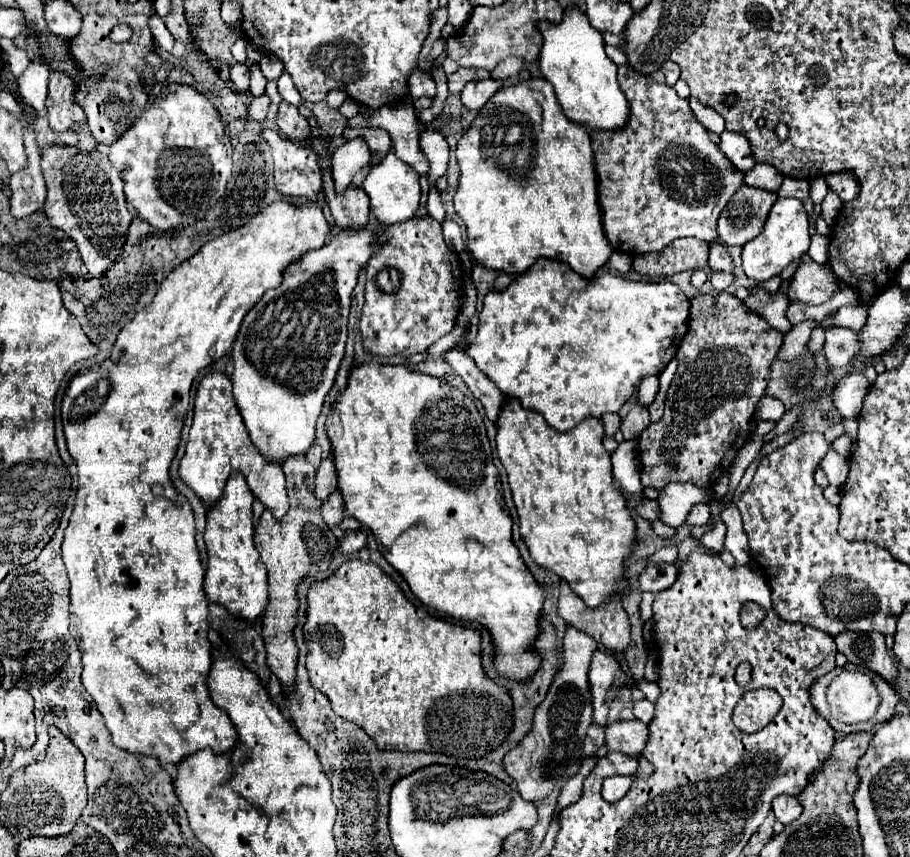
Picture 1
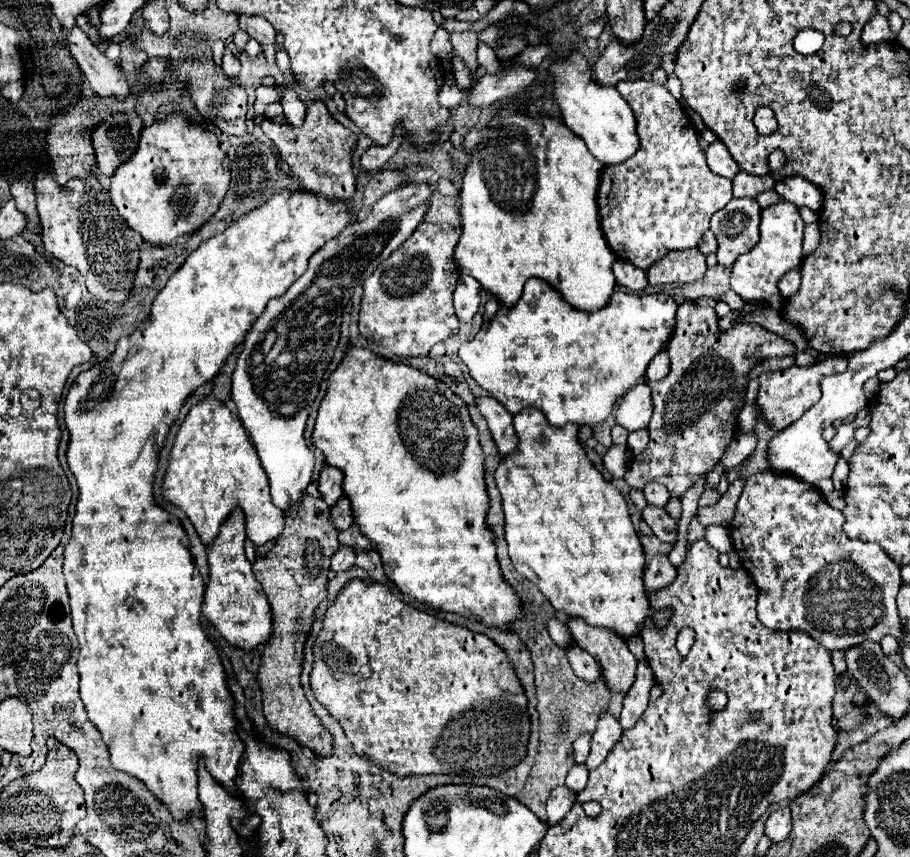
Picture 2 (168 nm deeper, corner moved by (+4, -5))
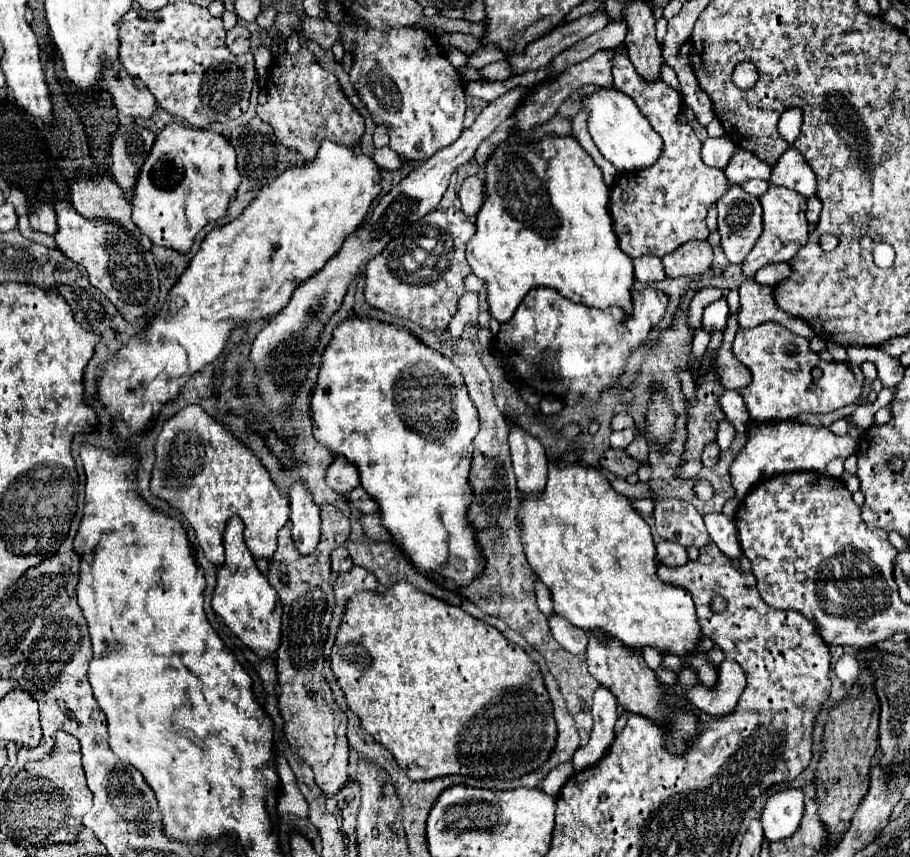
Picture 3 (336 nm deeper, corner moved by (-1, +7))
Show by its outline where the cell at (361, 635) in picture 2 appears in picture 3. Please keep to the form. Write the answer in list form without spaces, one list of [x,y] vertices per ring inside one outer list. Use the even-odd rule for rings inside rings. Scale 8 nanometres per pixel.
[[[407,581],[391,585],[383,595],[379,595],[379,591],[375,591],[375,593],[359,591],[351,597],[351,601],[343,613],[335,645],[333,645],[331,669],[333,669],[341,689],[345,691],[351,711],[355,715],[359,715],[363,729],[367,733],[371,733],[375,737],[375,741],[379,741],[383,747],[387,747],[393,753],[397,765],[401,769],[405,769],[405,773],[413,781],[437,779],[437,777],[445,777],[445,775],[465,775],[465,777],[475,777],[475,779],[491,777],[491,779],[505,779],[505,781],[519,779],[527,773],[537,771],[551,757],[551,753],[555,749],[557,723],[553,719],[553,703],[545,689],[539,665],[519,645],[507,641],[495,627],[471,617],[469,613],[465,613],[459,607],[447,605],[445,601],[419,591],[417,587],[413,587]]]

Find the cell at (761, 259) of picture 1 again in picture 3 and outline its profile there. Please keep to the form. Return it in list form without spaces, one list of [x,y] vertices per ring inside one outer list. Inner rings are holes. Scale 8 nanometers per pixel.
[[[769,185],[769,191],[765,191],[765,195],[761,195],[759,201],[763,207],[763,233],[741,265],[745,277],[753,277],[761,267],[769,263],[781,263],[793,259],[793,255],[807,243],[807,235],[809,235],[809,223],[805,219],[807,205],[803,195],[799,195],[793,189]]]

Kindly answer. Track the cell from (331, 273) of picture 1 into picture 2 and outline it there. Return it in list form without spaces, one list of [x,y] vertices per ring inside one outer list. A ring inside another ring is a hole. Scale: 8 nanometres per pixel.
[[[408,183],[378,199],[364,221],[344,227],[336,239],[312,255],[304,275],[282,297],[268,301],[266,311],[248,329],[240,345],[230,397],[268,475],[272,501],[280,509],[294,505],[312,479],[314,453],[306,445],[304,431],[312,403],[340,341],[344,307],[354,289],[412,235],[424,219],[428,199],[430,187],[424,183]],[[290,341],[298,341],[298,355],[290,349]]]

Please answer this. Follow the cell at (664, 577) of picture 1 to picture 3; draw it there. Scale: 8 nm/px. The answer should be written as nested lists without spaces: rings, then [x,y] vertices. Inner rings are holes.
[[[659,541],[657,543],[657,557],[661,563],[679,567],[687,563],[687,549],[681,547],[679,543],[669,543],[669,541]]]

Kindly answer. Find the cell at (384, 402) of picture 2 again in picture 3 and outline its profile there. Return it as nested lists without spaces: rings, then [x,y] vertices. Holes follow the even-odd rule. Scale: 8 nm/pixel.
[[[349,317],[345,319],[341,325],[337,325],[333,329],[333,337],[327,345],[327,349],[321,355],[321,367],[319,367],[319,375],[311,393],[311,421],[313,421],[313,435],[319,443],[323,443],[329,451],[345,455],[357,469],[361,475],[361,485],[365,487],[365,491],[379,503],[381,507],[381,515],[383,515],[383,525],[389,529],[389,533],[401,541],[401,549],[405,553],[405,557],[429,579],[441,583],[447,589],[455,589],[455,587],[463,587],[469,581],[473,581],[481,571],[483,571],[483,559],[477,551],[475,545],[475,533],[473,527],[467,523],[465,515],[467,515],[467,505],[473,499],[471,493],[471,485],[469,485],[469,465],[471,465],[471,457],[461,457],[461,451],[471,451],[471,443],[473,437],[479,431],[479,417],[477,417],[477,409],[473,405],[473,401],[467,395],[467,387],[463,381],[463,375],[459,371],[459,367],[455,367],[449,359],[445,359],[441,353],[429,349],[425,343],[421,343],[421,339],[417,339],[407,327],[401,325],[393,325],[393,323],[383,323],[371,317]]]

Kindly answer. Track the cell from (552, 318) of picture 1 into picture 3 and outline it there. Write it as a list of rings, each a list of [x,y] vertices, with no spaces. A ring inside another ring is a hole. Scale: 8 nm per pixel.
[[[533,289],[513,319],[501,325],[491,355],[497,365],[501,365],[503,357],[511,361],[517,379],[541,395],[559,397],[565,405],[597,401],[605,389],[617,383],[629,355],[647,341],[651,327],[663,319],[667,297],[657,289],[633,291],[633,307],[633,317],[625,319],[619,307],[589,309],[561,297],[553,289]]]

